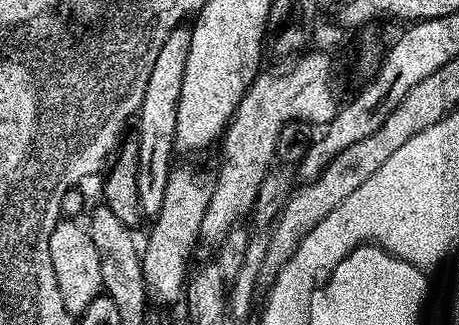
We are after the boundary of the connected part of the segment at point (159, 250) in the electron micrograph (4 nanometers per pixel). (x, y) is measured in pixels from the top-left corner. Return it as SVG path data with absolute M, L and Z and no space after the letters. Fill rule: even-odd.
M177 164L168 176L166 195L164 196L164 208L158 214L160 226L156 229L156 237L148 241L148 246L142 249L142 264L144 267L145 283L151 296L160 301L176 301L185 296L186 282L190 277L188 269L188 256L196 249L196 241L201 238L200 228L202 219L206 216L206 209L210 207L210 197L214 195L216 182L213 174L208 174L204 169L191 169L188 165Z

